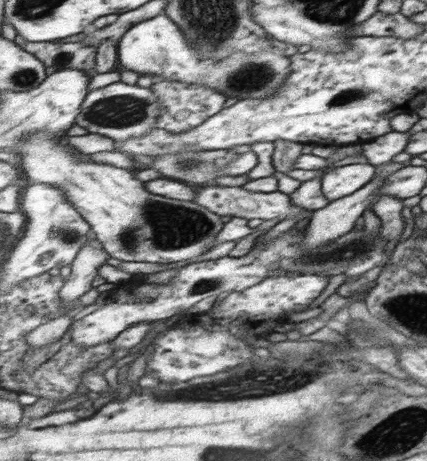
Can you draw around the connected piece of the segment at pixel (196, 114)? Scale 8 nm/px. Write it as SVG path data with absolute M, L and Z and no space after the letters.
M163 79L158 83L153 83L151 87L159 95L161 103L157 127L166 129L170 133L184 133L202 125L209 117L215 116L226 101L224 95L219 91L197 83L182 83L181 81Z

